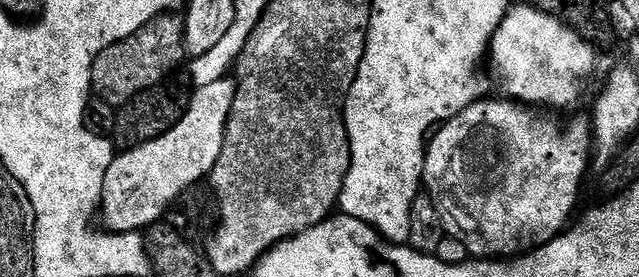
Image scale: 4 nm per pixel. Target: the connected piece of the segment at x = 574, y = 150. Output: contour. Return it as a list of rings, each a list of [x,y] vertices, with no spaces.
[[[481,99],[475,101],[470,107],[466,107],[456,117],[451,117],[443,122],[431,134],[424,151],[424,176],[422,178],[423,188],[427,196],[433,198],[438,207],[438,215],[444,224],[444,231],[447,236],[466,243],[466,251],[476,259],[511,259],[523,254],[532,252],[540,245],[545,245],[560,236],[565,229],[569,228],[573,220],[572,212],[580,201],[580,188],[584,185],[584,176],[588,173],[588,161],[594,157],[594,138],[589,118],[576,117],[565,129],[552,117],[543,117],[543,112],[529,107],[523,103],[517,103],[511,99],[499,99],[500,101],[488,101]]]

